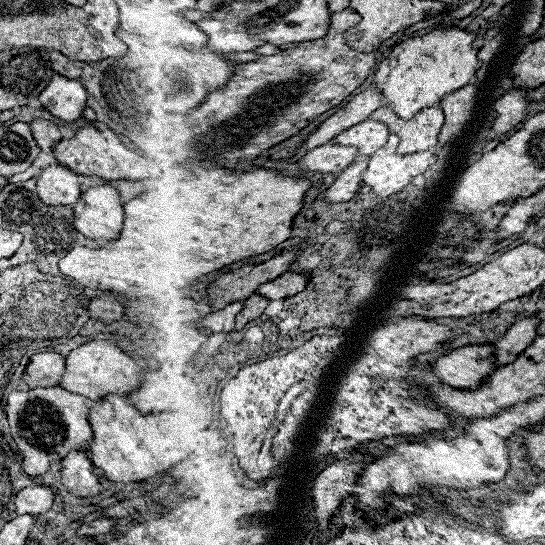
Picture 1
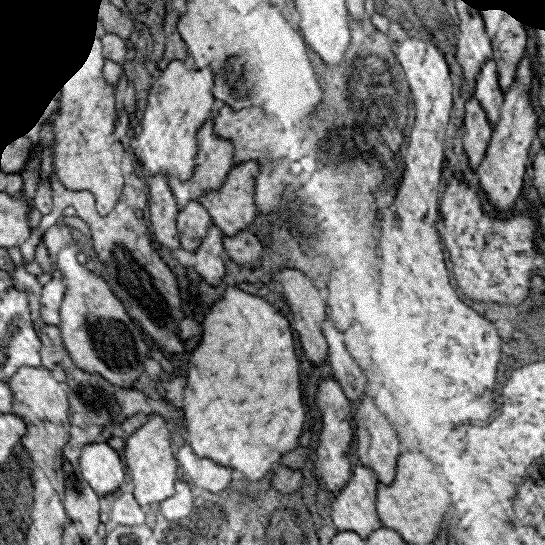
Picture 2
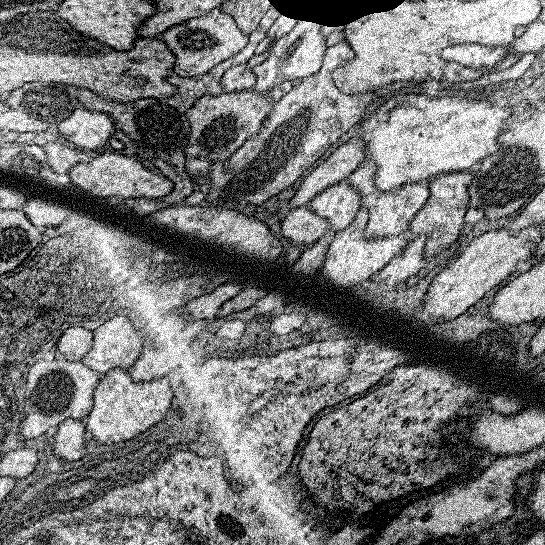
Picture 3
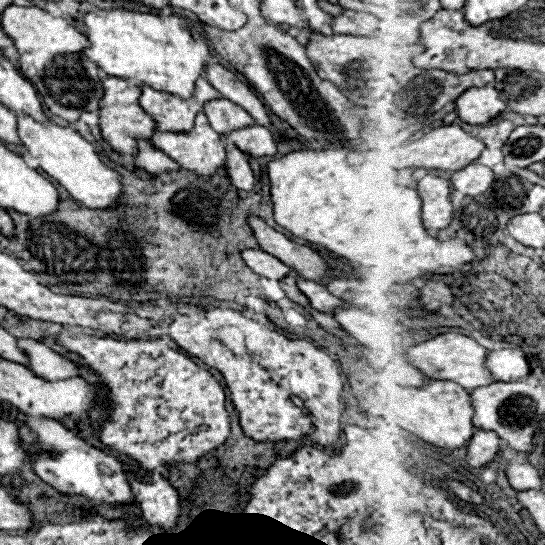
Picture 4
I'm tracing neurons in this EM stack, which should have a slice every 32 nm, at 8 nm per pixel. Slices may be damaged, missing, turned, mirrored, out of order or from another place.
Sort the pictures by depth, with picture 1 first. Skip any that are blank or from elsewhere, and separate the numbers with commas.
1, 3, 4, 2

